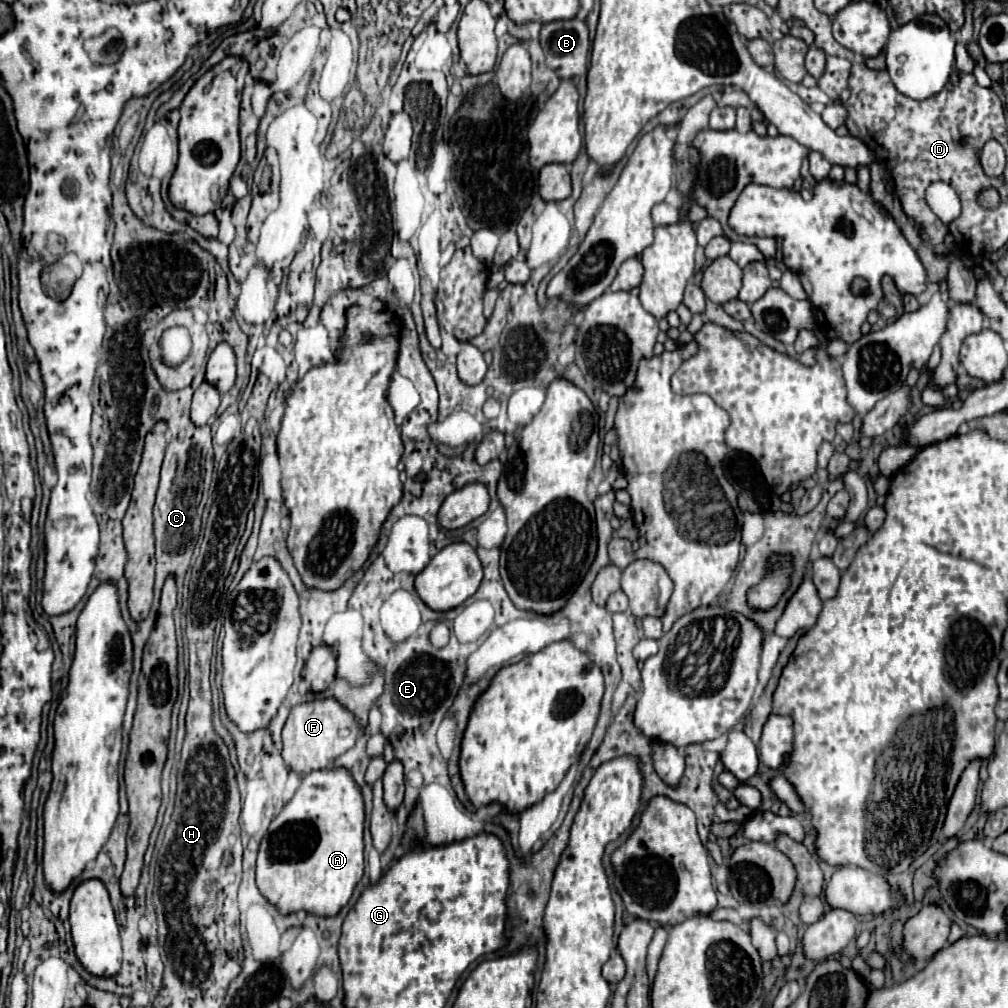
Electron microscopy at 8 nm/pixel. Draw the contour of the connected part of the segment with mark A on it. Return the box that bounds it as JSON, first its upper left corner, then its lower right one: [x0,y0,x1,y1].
[256,769,364,917]

